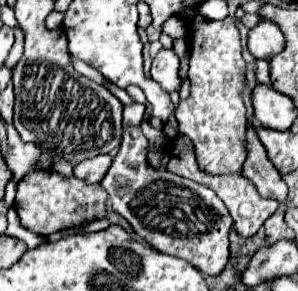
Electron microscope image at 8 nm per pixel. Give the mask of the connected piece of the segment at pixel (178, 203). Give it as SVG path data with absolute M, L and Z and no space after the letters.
M124 105L122 143L102 179L112 209L120 213L132 225L136 235L154 249L190 261L204 275L220 275L231 257L228 249L228 233L232 229L230 213L206 185L184 179L166 169L148 167L148 139L140 129L142 117L144 105Z

